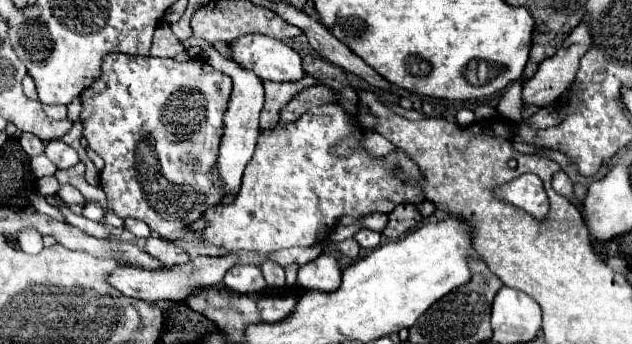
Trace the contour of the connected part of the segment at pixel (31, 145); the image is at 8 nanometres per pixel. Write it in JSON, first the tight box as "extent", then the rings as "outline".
{"extent":[19,134,45,156],"outline":[[[21,134],[19,144],[23,146],[23,150],[25,150],[29,156],[39,156],[39,154],[45,152],[45,144],[43,144],[35,134]]]}

